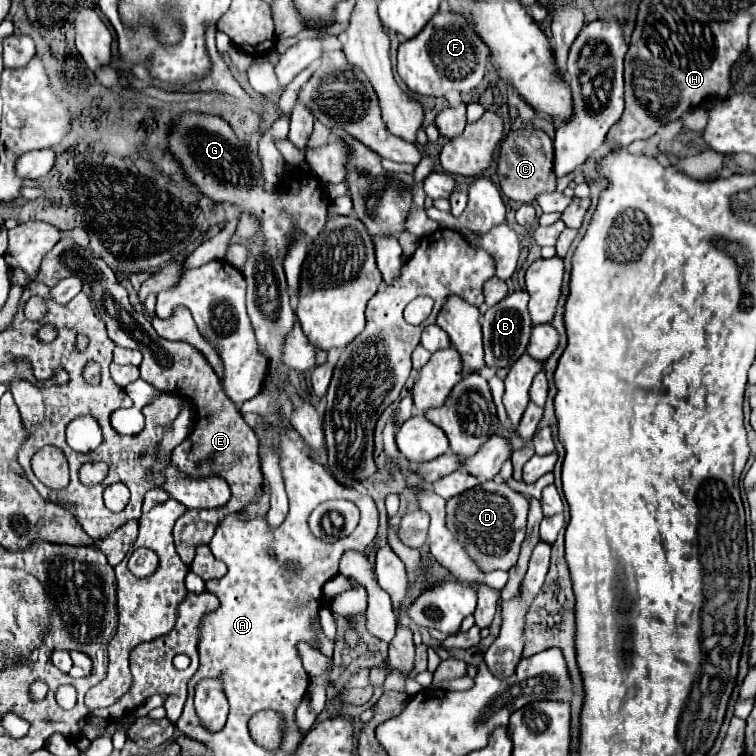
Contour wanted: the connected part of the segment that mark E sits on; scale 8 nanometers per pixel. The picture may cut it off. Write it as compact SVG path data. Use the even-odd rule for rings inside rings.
M64 236L42 260L44 266L44 282L48 286L54 286L58 280L68 276L84 278L84 282L92 288L92 298L96 304L96 310L100 318L106 324L108 336L118 346L128 346L134 350L140 350L144 354L144 360L140 364L140 378L152 384L160 392L172 392L182 396L184 400L192 402L194 406L194 428L190 436L172 452L172 462L178 466L178 470L192 474L192 476L210 476L218 474L222 476L232 490L232 498L226 502L226 506L218 506L214 510L188 510L176 524L176 552L182 558L182 562L188 566L194 560L196 548L200 544L208 544L214 536L216 526L232 512L238 512L244 508L256 494L256 490L264 484L262 470L260 470L260 458L258 458L258 438L254 430L244 422L242 414L238 412L236 404L226 398L226 392L220 386L218 376L214 374L212 366L206 362L202 354L198 354L196 348L188 346L186 342L170 342L156 334L150 320L132 308L128 302L128 292L120 286L116 280L112 268L102 262L102 258L92 256L88 248L80 248L74 244L72 238Z

